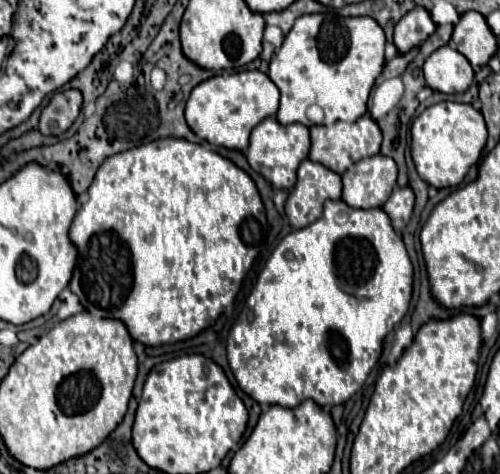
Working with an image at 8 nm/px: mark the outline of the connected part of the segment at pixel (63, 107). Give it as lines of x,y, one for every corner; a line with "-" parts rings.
63,90
57,92
51,102
43,108
39,130
45,136
61,136
69,130
81,110
81,92
79,90

